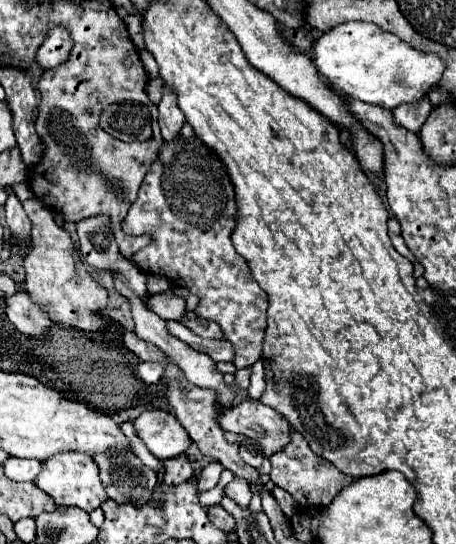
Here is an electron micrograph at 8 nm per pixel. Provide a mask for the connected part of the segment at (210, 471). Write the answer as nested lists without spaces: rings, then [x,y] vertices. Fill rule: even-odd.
[[[217,461],[209,463],[207,467],[203,467],[201,477],[197,479],[197,491],[203,493],[203,491],[207,491],[207,489],[213,489],[213,487],[219,483],[219,475],[221,475],[221,471],[223,471],[223,465],[217,463]]]

